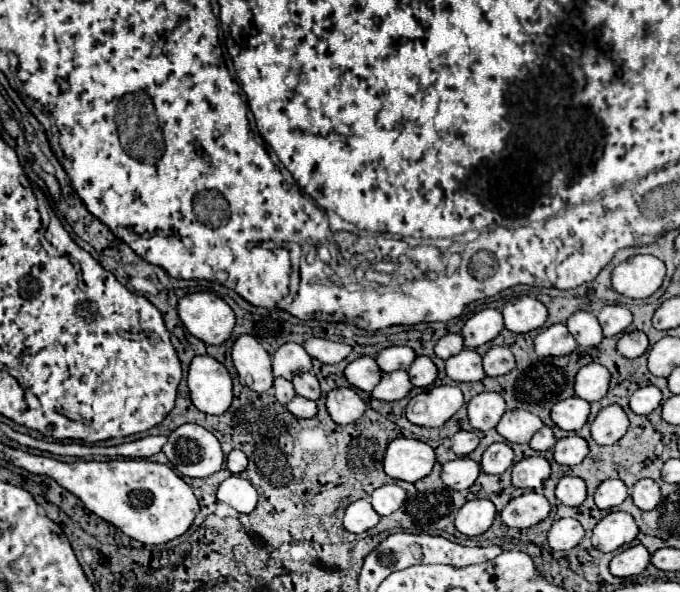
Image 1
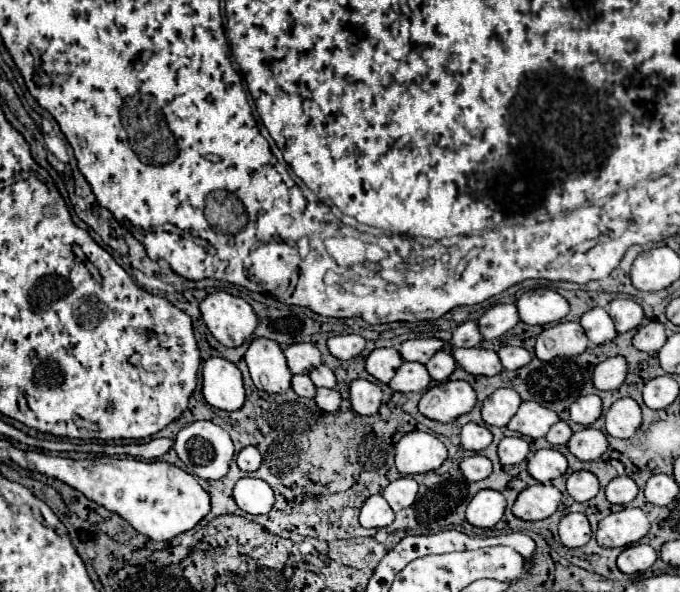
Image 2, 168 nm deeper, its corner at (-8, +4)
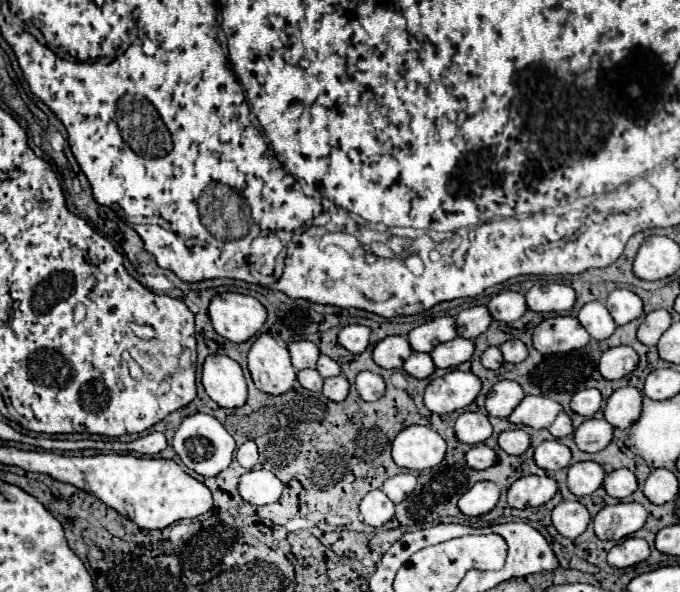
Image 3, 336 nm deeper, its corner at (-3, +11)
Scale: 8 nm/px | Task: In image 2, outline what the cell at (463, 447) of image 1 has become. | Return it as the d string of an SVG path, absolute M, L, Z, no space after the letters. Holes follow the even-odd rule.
M466 424L460 432L460 438L462 438L462 448L470 452L480 452L492 442L490 430L478 424Z

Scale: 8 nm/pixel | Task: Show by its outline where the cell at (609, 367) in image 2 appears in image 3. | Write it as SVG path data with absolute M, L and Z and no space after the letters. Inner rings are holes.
M611 347L601 355L599 371L605 379L621 379L635 371L639 355L633 347Z

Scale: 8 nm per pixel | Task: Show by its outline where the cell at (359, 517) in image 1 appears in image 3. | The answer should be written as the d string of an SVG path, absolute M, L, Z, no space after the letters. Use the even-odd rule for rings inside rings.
M371 491L361 501L361 519L367 525L379 527L387 523L393 517L393 513L395 513L395 505L387 499L383 491Z

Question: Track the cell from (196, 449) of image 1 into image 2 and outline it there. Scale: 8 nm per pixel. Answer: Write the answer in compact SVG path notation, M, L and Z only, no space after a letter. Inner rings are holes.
M198 420L198 422L184 426L174 440L174 450L178 458L186 464L186 470L204 480L218 480L226 476L230 468L230 460L234 456L234 446L232 446L228 432L224 432L220 426L216 426L210 420Z

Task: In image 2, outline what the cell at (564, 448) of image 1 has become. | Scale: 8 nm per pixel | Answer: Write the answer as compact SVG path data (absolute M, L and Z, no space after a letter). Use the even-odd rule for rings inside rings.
M584 428L580 432L574 432L568 440L568 450L578 460L596 460L602 456L602 446L608 448L606 434L602 434L596 428Z

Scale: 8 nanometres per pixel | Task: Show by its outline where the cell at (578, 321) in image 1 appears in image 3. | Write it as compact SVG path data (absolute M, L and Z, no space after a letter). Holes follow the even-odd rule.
M591 301L591 303L583 305L579 311L579 321L587 329L587 333L597 341L611 337L611 333L617 327L611 313L607 311L607 307L601 301Z

